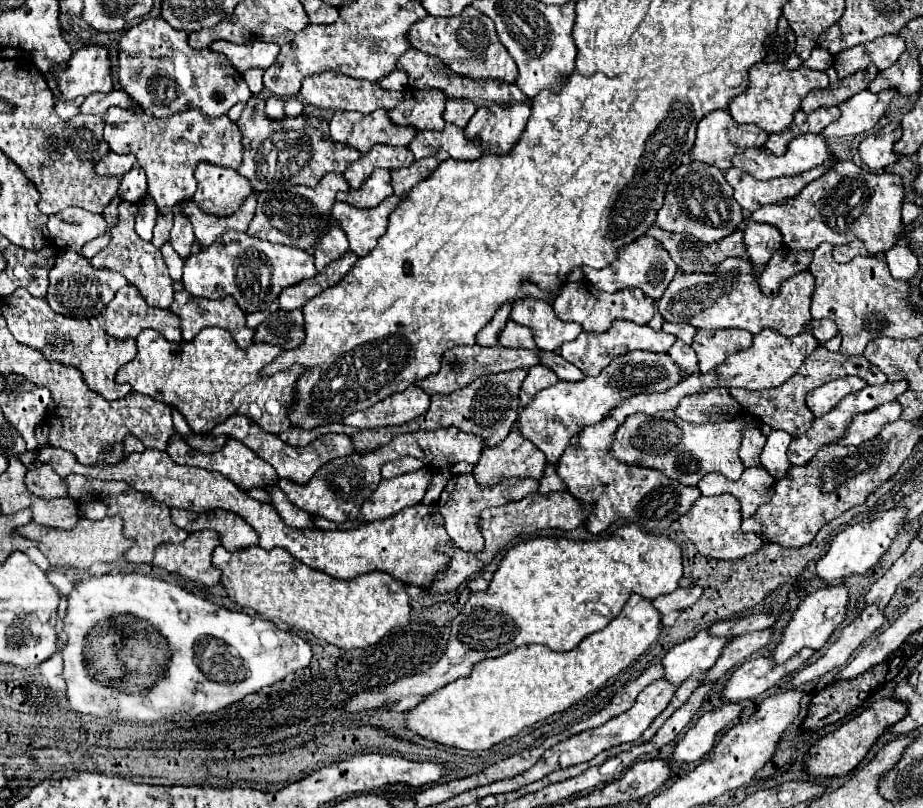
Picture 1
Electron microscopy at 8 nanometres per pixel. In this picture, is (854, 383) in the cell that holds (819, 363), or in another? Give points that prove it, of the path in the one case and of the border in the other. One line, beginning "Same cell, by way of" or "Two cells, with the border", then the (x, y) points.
Two cells, with the border (816, 418), (805, 403), (809, 391), (818, 389), (821, 385), (846, 375), (862, 377), (868, 384)

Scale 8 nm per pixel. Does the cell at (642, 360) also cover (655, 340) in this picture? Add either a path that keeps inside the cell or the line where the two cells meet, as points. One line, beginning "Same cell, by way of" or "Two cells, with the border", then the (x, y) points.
Two cells, with the border (584, 375), (597, 376), (613, 359), (634, 350), (657, 353), (669, 352)

